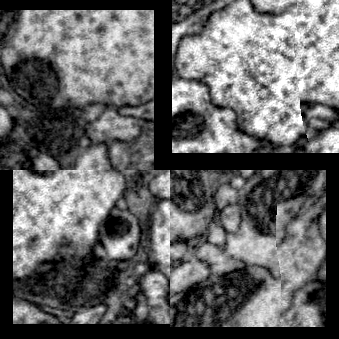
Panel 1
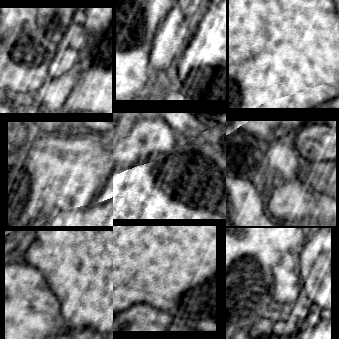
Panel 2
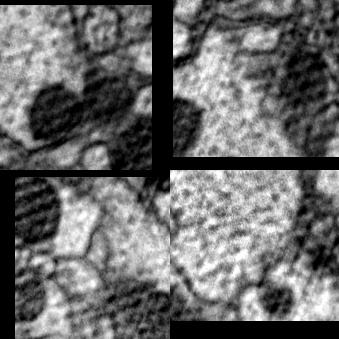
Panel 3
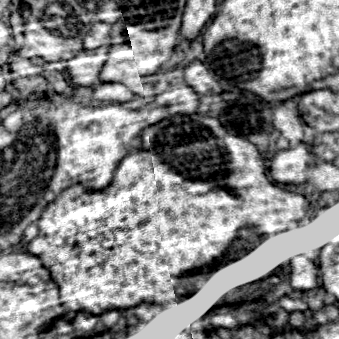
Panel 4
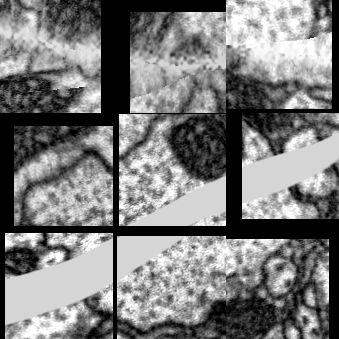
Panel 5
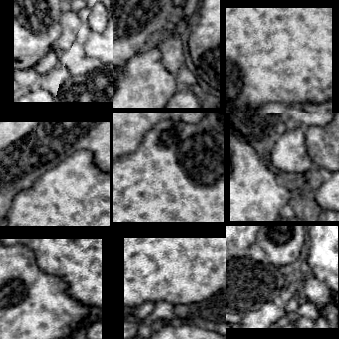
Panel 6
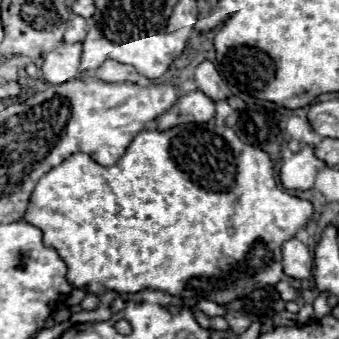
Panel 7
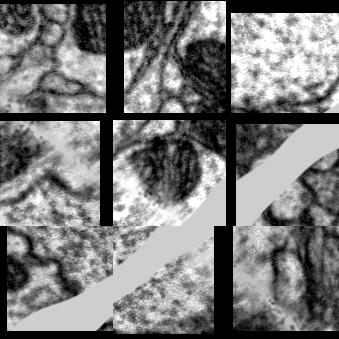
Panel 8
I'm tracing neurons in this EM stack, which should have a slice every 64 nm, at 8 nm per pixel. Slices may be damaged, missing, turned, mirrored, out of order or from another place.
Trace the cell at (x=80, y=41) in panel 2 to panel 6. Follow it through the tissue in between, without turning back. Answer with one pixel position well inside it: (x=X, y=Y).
(x=71, y=25)

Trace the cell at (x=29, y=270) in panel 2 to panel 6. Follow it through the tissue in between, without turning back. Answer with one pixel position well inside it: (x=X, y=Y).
(x=16, y=316)

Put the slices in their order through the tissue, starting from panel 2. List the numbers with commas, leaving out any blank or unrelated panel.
2, 4, 7, 3, 8, 5, 1, 6

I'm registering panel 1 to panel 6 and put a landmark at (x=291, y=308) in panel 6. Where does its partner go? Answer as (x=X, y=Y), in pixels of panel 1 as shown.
(x=128, y=301)

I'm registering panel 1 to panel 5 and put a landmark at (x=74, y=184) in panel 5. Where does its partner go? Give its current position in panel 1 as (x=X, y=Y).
(x=224, y=39)

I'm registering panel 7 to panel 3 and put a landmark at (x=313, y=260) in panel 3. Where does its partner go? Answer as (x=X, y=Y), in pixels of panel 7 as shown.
(x=64, y=298)

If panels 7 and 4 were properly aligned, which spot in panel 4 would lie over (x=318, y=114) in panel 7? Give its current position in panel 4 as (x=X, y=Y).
(x=307, y=105)

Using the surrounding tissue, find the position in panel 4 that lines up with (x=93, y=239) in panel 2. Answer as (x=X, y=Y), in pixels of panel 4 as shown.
(x=94, y=230)

